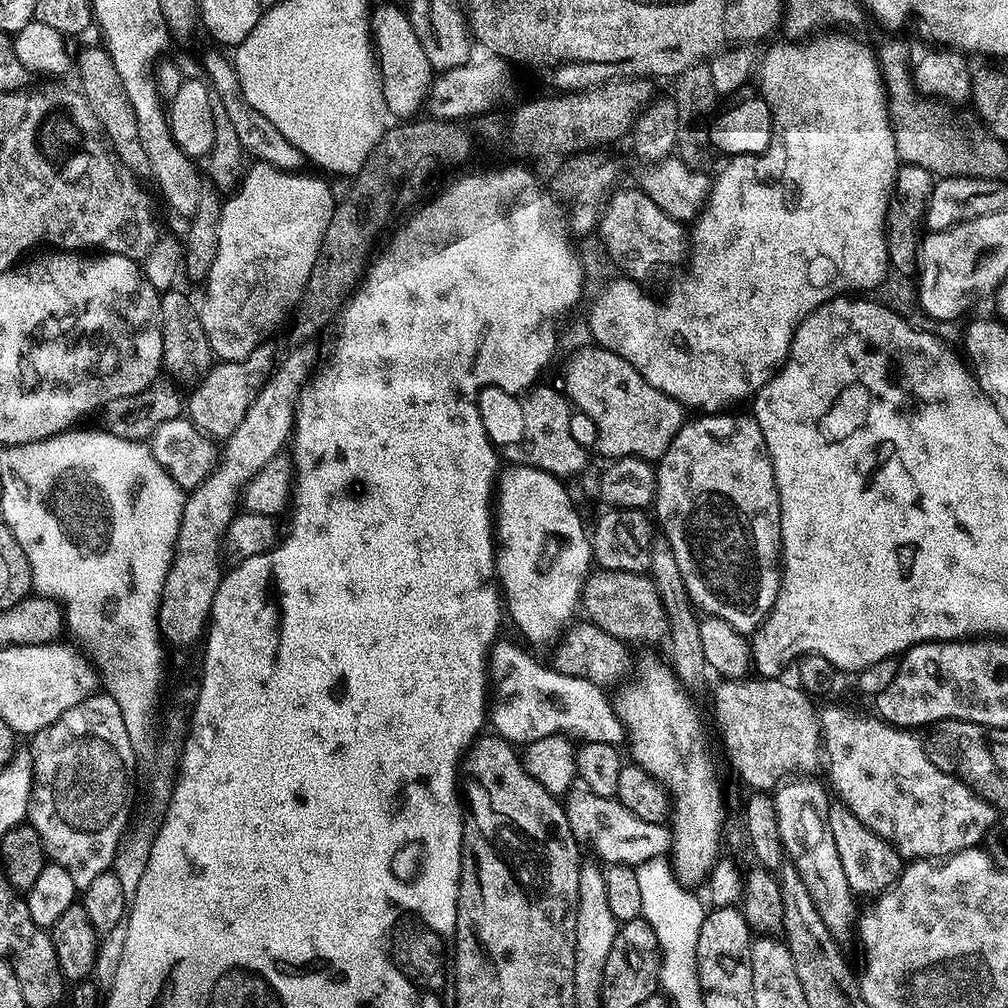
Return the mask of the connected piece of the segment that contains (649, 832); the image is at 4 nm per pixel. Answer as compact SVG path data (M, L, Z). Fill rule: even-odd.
M577 790L569 791L562 800L566 822L576 839L576 843L585 849L592 848L594 855L601 856L601 858L596 858L603 861L605 865L630 864L635 866L655 856L664 856L665 853L669 851L670 832L664 824L642 822L642 818L638 818L638 814L630 814L630 810L626 810L626 806L622 806L620 800L611 796L599 796L587 790L576 791Z

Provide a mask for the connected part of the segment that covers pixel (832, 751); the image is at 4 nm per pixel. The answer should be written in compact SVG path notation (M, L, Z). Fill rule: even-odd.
M828 708L825 712L823 709L819 718L822 752L832 779L831 791L840 795L837 796L839 803L845 804L862 826L888 841L905 861L947 858L965 848L977 847L987 837L988 829L998 819L996 809L952 773L938 770L938 766L930 762L921 737L920 740L916 737L919 735L879 718L854 716L842 708Z

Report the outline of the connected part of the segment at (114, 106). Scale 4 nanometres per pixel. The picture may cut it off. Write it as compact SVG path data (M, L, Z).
M99 47L86 49L75 61L75 71L80 71L78 88L94 110L102 130L108 135L108 140L124 167L140 174L140 171L148 168L148 159L146 150L142 148L142 138L138 138L138 118L134 118L134 106L130 106L130 98L126 98L126 86L122 86L122 78L114 67L107 47Z

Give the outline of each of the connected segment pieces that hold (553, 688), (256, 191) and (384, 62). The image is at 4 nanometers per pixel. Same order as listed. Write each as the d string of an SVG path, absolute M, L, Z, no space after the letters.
M493 643L486 659L486 684L490 689L490 724L493 724L495 735L523 746L538 738L547 736L566 736L577 738L590 744L621 745L625 733L613 709L613 703L604 697L605 689L586 678L567 677L558 673L547 663L539 664L528 652L523 652L516 644Z
M256 162L245 171L243 180L240 181L239 188L231 193L223 201L221 206L221 222L218 225L218 248L217 257L214 258L213 265L210 266L206 279L208 289L204 292L204 305L199 305L200 321L202 330L208 339L208 345L212 348L213 357L221 361L242 360L247 358L252 350L260 343L267 341L272 335L271 332L284 320L284 315L291 313L299 305L301 297L305 293L311 271L314 270L315 260L318 258L320 243L323 242L324 232L330 226L334 201L332 202L332 188L324 180L319 180L316 176L304 176L300 172L284 172L276 168L273 164Z
M384 4L377 12L375 9L370 18L376 62L380 69L382 98L389 113L396 118L415 117L419 113L416 111L425 107L434 79L428 52L415 26L408 21L409 13L405 12L392 4Z

